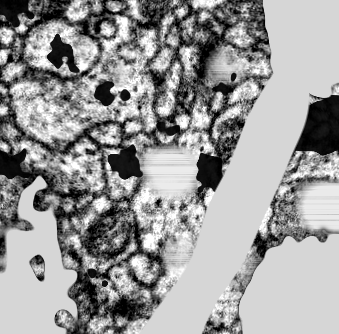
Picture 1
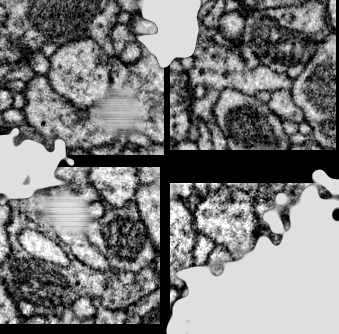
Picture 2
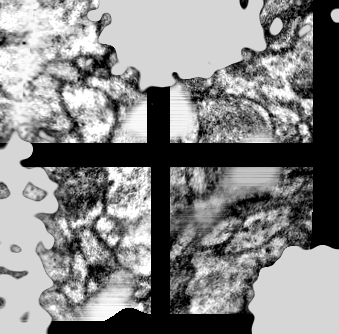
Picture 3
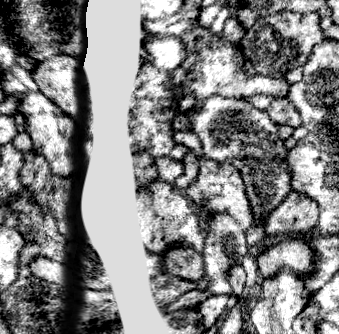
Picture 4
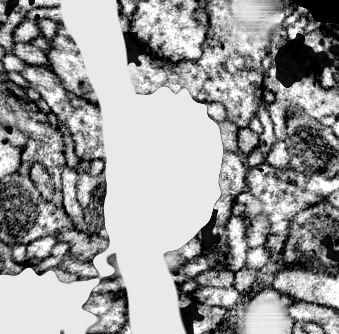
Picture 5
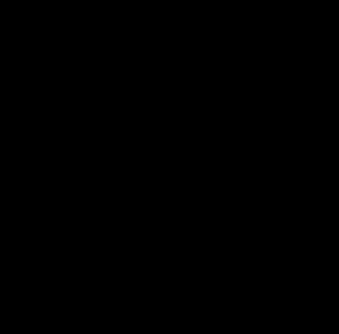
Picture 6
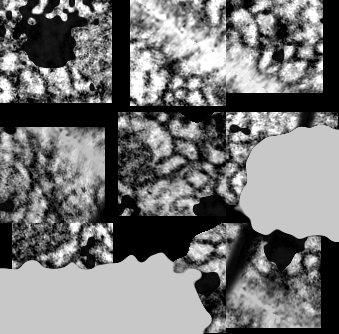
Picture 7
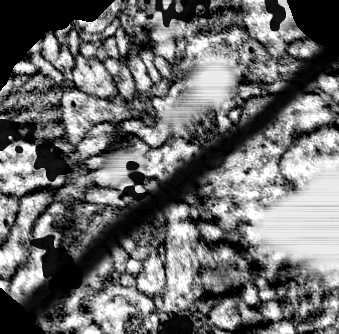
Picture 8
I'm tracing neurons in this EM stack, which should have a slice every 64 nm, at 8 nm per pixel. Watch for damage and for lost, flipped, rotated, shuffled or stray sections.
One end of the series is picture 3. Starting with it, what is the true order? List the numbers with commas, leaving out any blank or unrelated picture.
3, 1, 7, 8, 5, 2, 4

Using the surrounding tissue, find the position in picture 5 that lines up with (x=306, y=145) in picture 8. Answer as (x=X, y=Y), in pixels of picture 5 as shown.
(x=162, y=40)

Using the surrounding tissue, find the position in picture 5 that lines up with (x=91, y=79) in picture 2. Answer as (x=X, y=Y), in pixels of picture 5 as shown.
(x=176, y=39)

